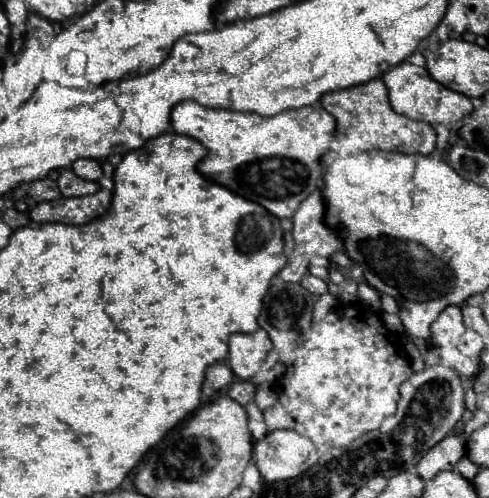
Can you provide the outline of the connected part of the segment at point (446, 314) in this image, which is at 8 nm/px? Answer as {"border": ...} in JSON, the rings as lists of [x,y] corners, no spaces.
{"border":[[[450,304],[430,326],[430,342],[434,346],[442,344],[452,344],[466,332],[466,326],[462,324],[462,314],[460,306]]]}

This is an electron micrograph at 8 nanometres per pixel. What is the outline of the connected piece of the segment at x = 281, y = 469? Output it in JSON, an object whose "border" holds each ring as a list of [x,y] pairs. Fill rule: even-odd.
{"border":[[[272,430],[254,444],[258,468],[270,482],[306,472],[320,458],[316,444],[296,430]]]}

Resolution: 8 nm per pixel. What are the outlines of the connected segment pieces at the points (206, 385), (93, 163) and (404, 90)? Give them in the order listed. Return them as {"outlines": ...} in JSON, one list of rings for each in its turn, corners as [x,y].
{"outlines":[[[[218,360],[218,362],[210,364],[210,366],[206,368],[206,372],[204,372],[202,394],[206,394],[206,396],[214,394],[216,390],[220,390],[220,388],[224,388],[226,384],[230,384],[232,378],[234,378],[234,374],[232,374],[232,370],[230,370],[224,362]]],[[[80,158],[80,160],[76,160],[74,162],[74,166],[72,166],[72,170],[80,176],[80,178],[84,178],[84,180],[92,180],[92,182],[100,182],[102,180],[102,164],[98,162],[98,160],[94,160],[94,158]]],[[[400,62],[400,64],[392,66],[388,72],[384,72],[382,80],[386,84],[392,110],[398,114],[404,114],[408,118],[418,118],[418,120],[426,120],[426,122],[442,122],[454,130],[462,124],[464,116],[472,110],[470,98],[440,86],[426,74],[426,68],[422,68],[422,66],[416,66],[410,62]]]]}

